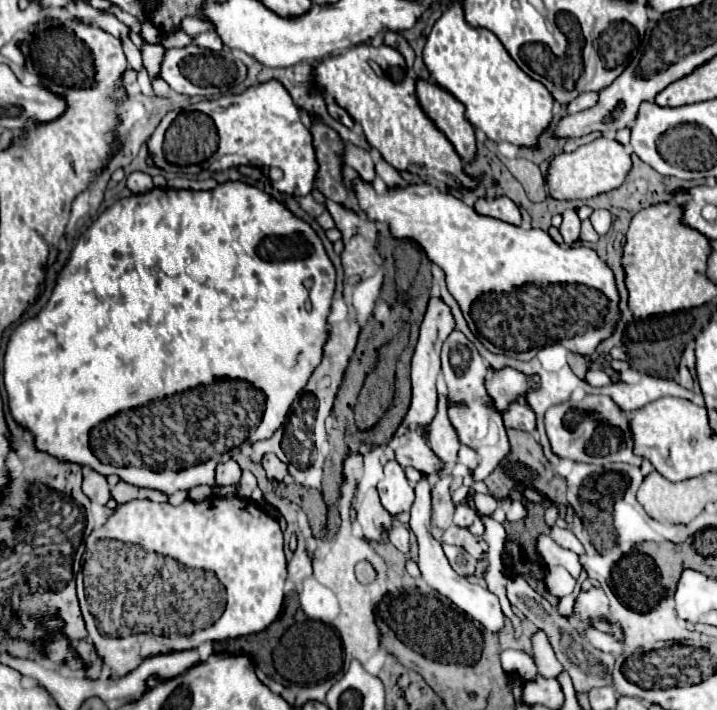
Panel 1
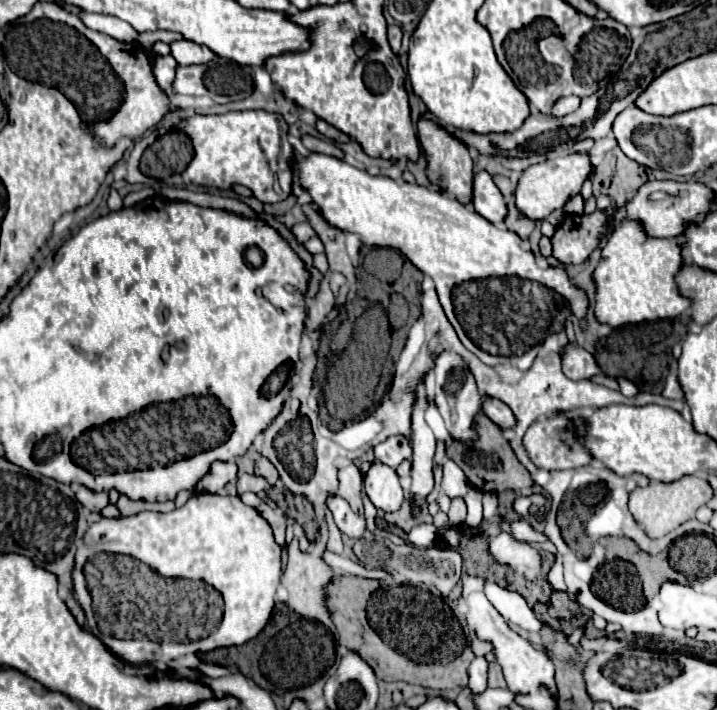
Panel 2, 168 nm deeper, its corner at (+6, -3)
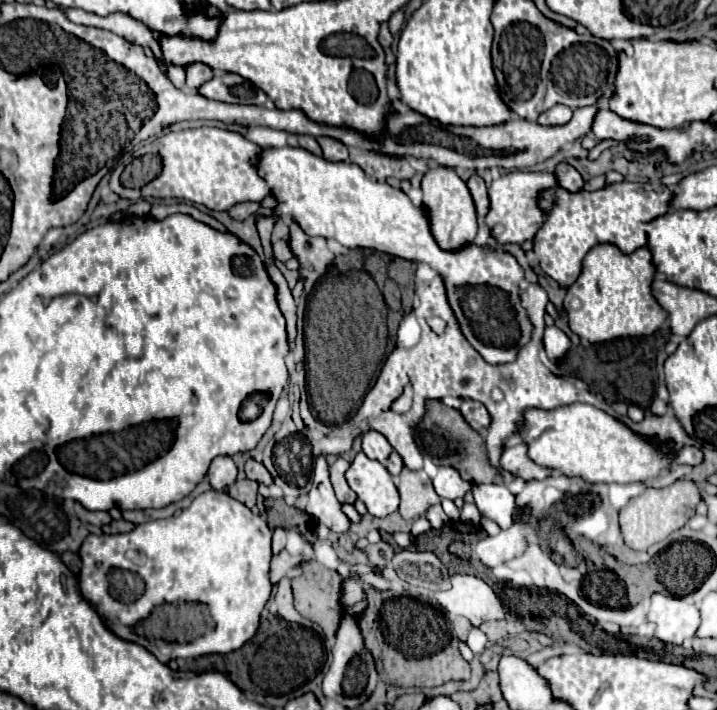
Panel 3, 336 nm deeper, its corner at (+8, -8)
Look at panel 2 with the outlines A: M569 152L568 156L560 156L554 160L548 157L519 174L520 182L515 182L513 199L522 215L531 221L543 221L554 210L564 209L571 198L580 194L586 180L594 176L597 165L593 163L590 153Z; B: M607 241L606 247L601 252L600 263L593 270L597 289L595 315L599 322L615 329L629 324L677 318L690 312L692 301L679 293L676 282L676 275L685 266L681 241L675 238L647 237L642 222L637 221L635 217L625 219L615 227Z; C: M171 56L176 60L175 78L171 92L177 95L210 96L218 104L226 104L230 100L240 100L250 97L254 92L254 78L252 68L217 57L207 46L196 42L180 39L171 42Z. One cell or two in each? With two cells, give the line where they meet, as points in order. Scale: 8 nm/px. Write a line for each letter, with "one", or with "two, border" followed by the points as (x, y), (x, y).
A: one
B: one
C: two, border (216, 56), (206, 63), (177, 65)

